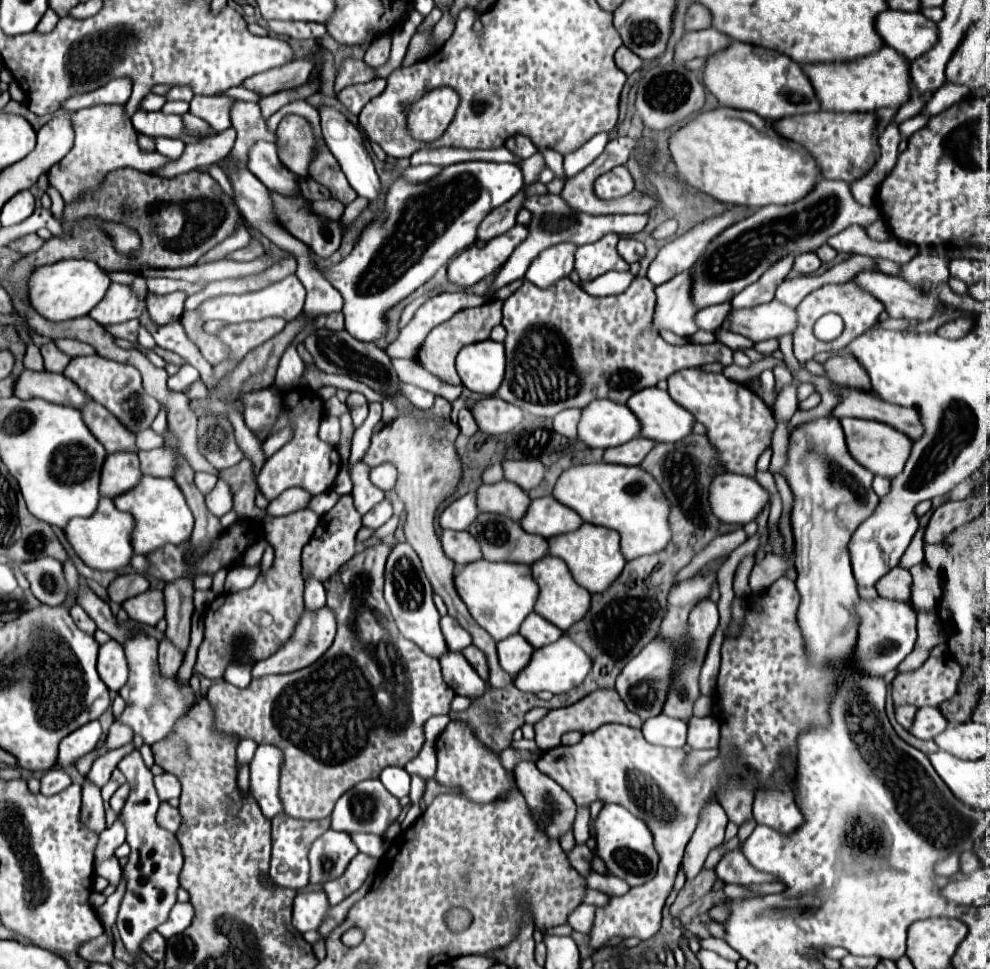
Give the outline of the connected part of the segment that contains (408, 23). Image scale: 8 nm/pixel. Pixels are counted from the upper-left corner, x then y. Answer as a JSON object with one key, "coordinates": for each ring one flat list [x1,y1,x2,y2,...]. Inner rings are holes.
{"coordinates":[[414,9,406,21,402,21,402,25,396,29,396,33,392,35,392,51,390,51,390,57,386,61,386,65,382,67,376,67,374,73,376,77,388,77,394,69,398,69,404,61,404,55,406,55,406,49,408,49,408,43,416,31,416,27,422,23,422,15]]}

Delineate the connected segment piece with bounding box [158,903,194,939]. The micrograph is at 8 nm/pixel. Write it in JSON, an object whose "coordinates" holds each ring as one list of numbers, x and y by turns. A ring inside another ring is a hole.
{"coordinates":[[176,903,176,905,172,907,172,911,170,911,168,921,162,923,162,925,158,927,158,931,160,931,162,937,170,939,172,935,182,933,182,931,190,925,192,917,194,917,194,909,192,909,190,903]]}

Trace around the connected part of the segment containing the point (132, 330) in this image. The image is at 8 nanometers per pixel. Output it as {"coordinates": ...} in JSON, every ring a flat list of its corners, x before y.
{"coordinates":[[132,319,128,323,120,323,120,325,108,325,106,331,112,335,112,337,120,337,120,339,126,339,130,343,136,343,136,331,138,331,138,319]]}

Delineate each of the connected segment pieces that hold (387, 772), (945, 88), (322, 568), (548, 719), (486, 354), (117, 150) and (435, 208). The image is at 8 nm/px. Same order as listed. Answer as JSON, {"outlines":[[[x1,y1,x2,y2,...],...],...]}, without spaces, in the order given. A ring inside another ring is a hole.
{"outlines":[[[386,767,380,773,380,781,384,783,384,787,398,799,406,797,410,791,410,775,406,769,402,767]],[[946,83,946,85,942,85,942,87,932,95,932,99,926,103,924,113,938,115,938,113,942,113,944,109,952,107,954,103,962,101,968,93,970,93,970,89,964,87,964,85,960,85,960,83]],[[344,495,326,515,320,517,312,539,302,549,302,571,312,573,316,579,326,581,340,565,344,565,356,553,356,533,362,527,362,515,354,509,352,497]],[[598,689,598,691,590,693,590,695,586,695,582,701,578,701,578,703,572,705,572,707,548,711,548,715,542,717,542,719,534,725,536,743,540,745,542,751,548,751,548,749,552,749,552,747,558,747,562,735,568,733,568,731,592,733,592,731,596,731,600,725,606,725,606,723,624,723,624,725,630,725,630,727,642,727,642,719,636,717,632,711,626,709,624,701,620,699,620,695,618,695,616,691]],[[492,339,462,347,456,357,456,371,464,387,480,395,494,395,498,391,504,381,504,367,504,345]],[[94,105,88,109,80,109,74,117,74,133,76,139,72,151,48,173,50,185,60,191,64,203,74,203,82,195,100,189,106,175,114,169,132,167,144,173,154,173,172,161,158,151,144,151,138,145,138,133,130,123,124,105]],[[468,161,444,167,444,171,428,183,410,185,406,181,396,181,388,191,388,221,384,225,376,225,372,221,368,229,362,231,360,241,356,243,354,251,344,257,340,263,332,267,320,269,324,279,328,279,344,297,344,317,346,317,346,331,362,341,378,341,388,333,386,313,414,293,418,287,428,283,434,273,446,265,456,253,470,247,476,241,476,225,496,207,510,201,524,189,524,173,520,165,514,163,488,163,488,161]]]}

